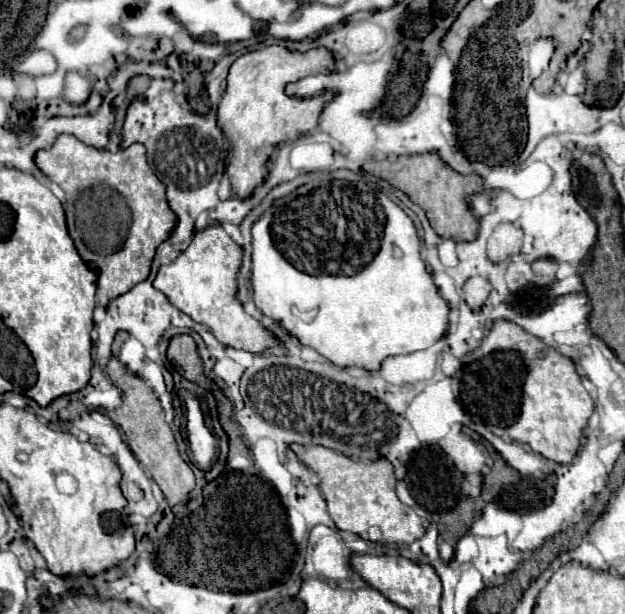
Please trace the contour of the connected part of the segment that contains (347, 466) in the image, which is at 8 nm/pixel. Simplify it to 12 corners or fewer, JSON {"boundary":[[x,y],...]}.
{"boundary":[[292,451],[322,479],[336,527],[406,543],[426,523],[396,497],[386,459]]}

